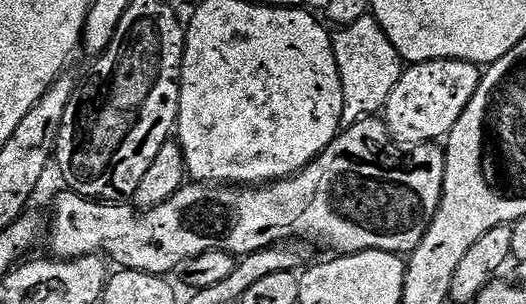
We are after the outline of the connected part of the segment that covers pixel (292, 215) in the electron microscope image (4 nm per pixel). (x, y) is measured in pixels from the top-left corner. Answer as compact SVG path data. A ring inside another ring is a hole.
M370 117L368 119L361 119L355 125L344 128L331 141L331 145L327 145L327 149L323 149L323 153L319 153L319 157L315 157L302 171L298 171L296 175L288 175L285 179L279 179L264 185L222 185L220 183L189 181L186 182L185 186L180 187L170 199L163 201L163 205L152 207L149 211L140 211L136 206L130 205L125 201L107 203L99 199L88 199L85 195L77 194L76 191L62 190L62 195L53 203L53 224L50 227L48 224L47 227L47 243L49 239L49 247L53 250L50 252L58 259L78 259L88 255L100 255L108 257L110 260L113 258L118 263L116 266L126 271L142 271L148 275L159 275L162 277L168 276L170 274L168 271L176 272L186 259L196 259L199 253L207 253L211 249L219 249L238 257L244 257L268 247L284 244L286 241L309 241L305 239L314 239L315 242L322 243L325 247L330 247L333 253L336 253L338 256L354 255L356 251L408 253L417 248L419 241L423 241L423 237L427 233L427 229L439 209L439 201L443 193L444 172L444 146L431 142L421 143L418 147L402 149L398 144L394 143L384 118Z

